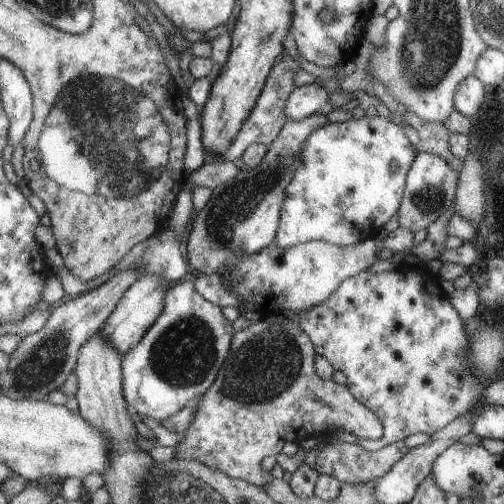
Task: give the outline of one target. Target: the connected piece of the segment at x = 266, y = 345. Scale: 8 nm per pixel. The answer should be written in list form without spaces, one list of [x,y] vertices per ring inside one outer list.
[[[264,316],[256,323],[251,324],[244,330],[237,331],[232,340],[231,350],[228,352],[226,363],[223,364],[222,370],[219,373],[215,382],[208,388],[205,395],[199,398],[196,403],[198,404],[197,412],[195,413],[192,425],[186,430],[183,438],[178,442],[175,447],[175,454],[182,459],[195,459],[201,461],[203,464],[209,465],[211,468],[217,469],[221,472],[227,473],[236,479],[243,479],[254,485],[267,486],[274,478],[272,471],[267,472],[263,470],[263,460],[267,456],[274,456],[283,450],[283,446],[287,442],[303,444],[309,437],[327,437],[332,434],[332,431],[345,431],[354,434],[356,437],[362,439],[377,440],[384,435],[384,426],[382,420],[373,412],[368,409],[363,403],[355,398],[355,395],[350,391],[347,385],[342,385],[334,380],[328,380],[319,376],[316,369],[316,360],[319,356],[318,350],[315,348],[314,340],[303,330],[300,322],[288,320],[285,322],[281,317]]]

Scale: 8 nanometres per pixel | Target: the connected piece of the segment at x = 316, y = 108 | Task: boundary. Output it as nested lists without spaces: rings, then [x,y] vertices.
[[[310,83],[297,87],[286,104],[288,120],[303,120],[313,113],[331,113],[331,98],[323,86]]]

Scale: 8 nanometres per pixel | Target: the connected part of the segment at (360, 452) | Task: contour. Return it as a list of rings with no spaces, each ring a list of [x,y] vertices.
[[[403,441],[391,443],[378,451],[365,450],[361,444],[327,443],[318,454],[314,467],[321,475],[335,476],[342,483],[366,483],[385,476],[410,450]]]

